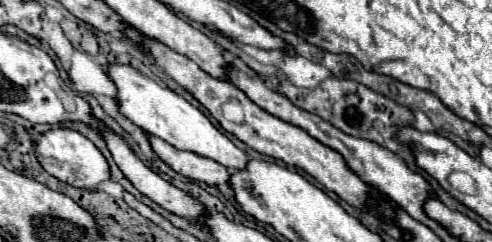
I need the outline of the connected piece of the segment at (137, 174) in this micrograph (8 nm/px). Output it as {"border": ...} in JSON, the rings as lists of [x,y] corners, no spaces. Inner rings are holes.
{"border":[[[101,129],[101,131],[105,133],[105,139],[107,139],[107,145],[109,145],[109,151],[111,151],[115,163],[119,165],[119,169],[125,173],[125,177],[127,177],[143,195],[147,195],[151,201],[159,203],[159,205],[165,207],[167,211],[171,211],[171,213],[175,213],[175,215],[179,215],[179,217],[189,217],[191,221],[197,221],[197,217],[201,217],[201,213],[205,213],[205,207],[203,207],[197,199],[189,197],[187,193],[183,193],[183,191],[177,189],[177,187],[173,187],[169,181],[165,181],[165,179],[159,177],[157,173],[153,173],[145,163],[141,163],[141,159],[135,157],[135,153],[129,149],[129,145],[127,145],[119,135],[115,135],[115,133],[109,131],[109,129]]]}

